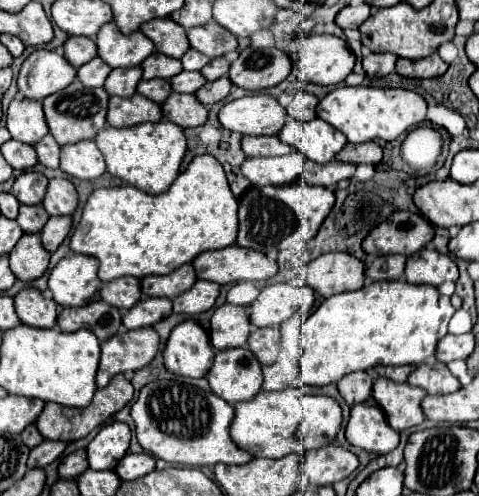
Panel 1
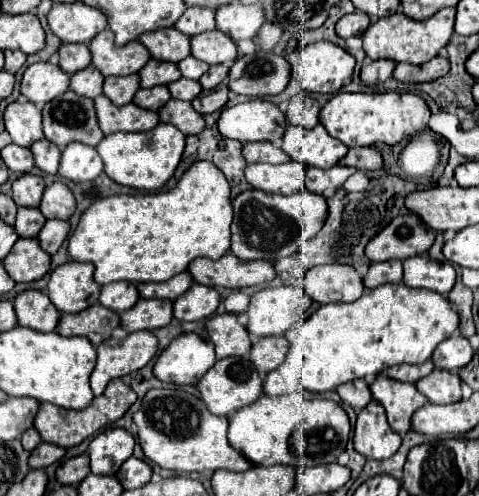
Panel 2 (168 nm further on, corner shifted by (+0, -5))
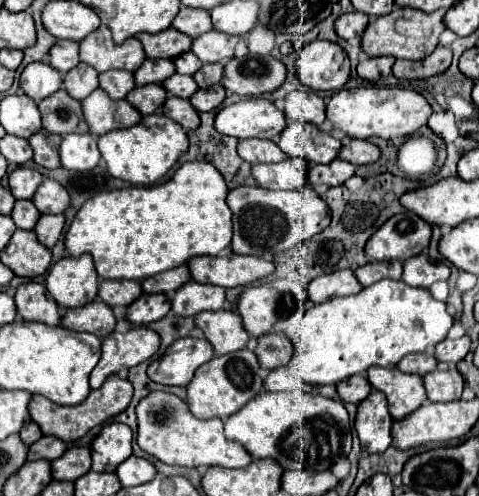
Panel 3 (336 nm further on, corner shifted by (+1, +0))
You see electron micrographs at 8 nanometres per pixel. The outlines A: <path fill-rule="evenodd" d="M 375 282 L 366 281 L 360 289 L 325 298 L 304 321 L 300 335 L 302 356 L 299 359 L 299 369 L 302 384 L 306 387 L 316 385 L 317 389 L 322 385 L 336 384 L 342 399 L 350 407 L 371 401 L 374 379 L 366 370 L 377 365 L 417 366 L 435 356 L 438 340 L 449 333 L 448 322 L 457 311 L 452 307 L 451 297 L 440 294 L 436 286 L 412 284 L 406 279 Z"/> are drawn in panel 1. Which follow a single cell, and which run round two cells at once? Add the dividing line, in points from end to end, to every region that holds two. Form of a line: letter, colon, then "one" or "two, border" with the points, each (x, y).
A: two, border (365, 371), (350, 372), (337, 384)

